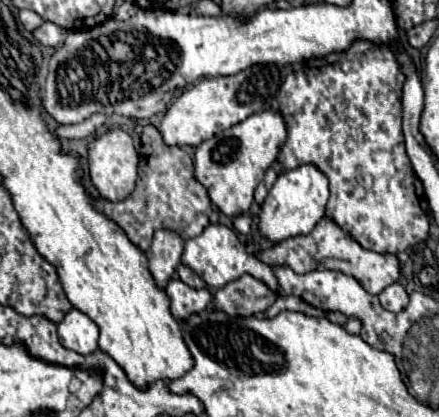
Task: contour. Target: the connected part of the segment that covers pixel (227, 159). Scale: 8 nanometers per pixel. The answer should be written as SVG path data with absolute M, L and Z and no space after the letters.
M264 109L244 119L244 123L220 131L196 147L194 175L206 187L212 203L224 215L232 217L250 209L254 201L254 189L264 179L266 169L276 161L286 135L286 121L282 113L276 109Z

